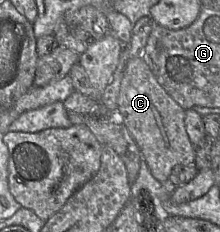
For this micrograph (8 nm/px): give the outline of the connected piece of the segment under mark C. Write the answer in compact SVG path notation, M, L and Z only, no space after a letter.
M134 57L127 61L121 80L116 117L126 126L135 140L153 177L162 183L168 182L175 166L194 165L195 162L195 147L191 143L185 128L185 112L186 110L159 84L143 58Z

